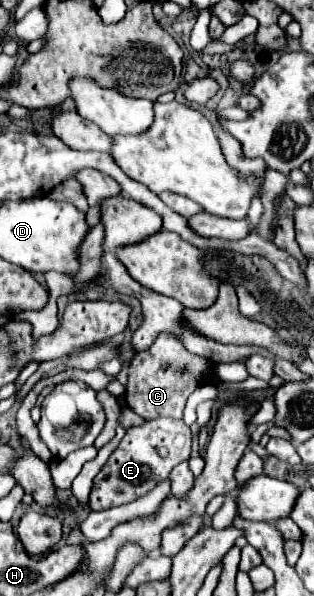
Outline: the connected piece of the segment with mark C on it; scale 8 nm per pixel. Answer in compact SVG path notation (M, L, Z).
M162 333L158 335L158 339L152 343L150 349L136 353L132 357L128 385L126 385L126 405L146 421L156 417L182 419L186 399L204 381L210 369L212 365L206 357L188 353L186 349L182 349L178 337L170 333Z

